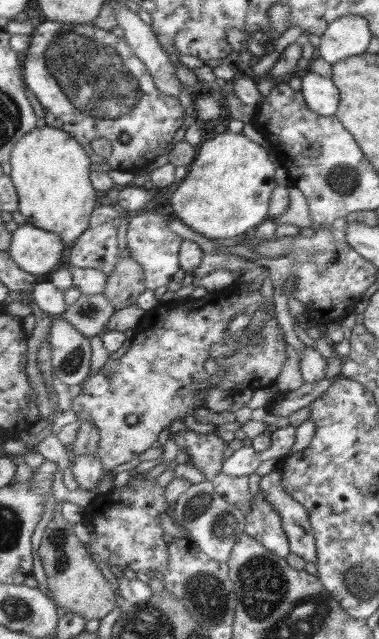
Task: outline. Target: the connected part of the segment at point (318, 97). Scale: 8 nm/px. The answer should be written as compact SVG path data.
M311 71L301 80L301 93L307 106L320 116L335 116L339 107L339 88L333 80Z

